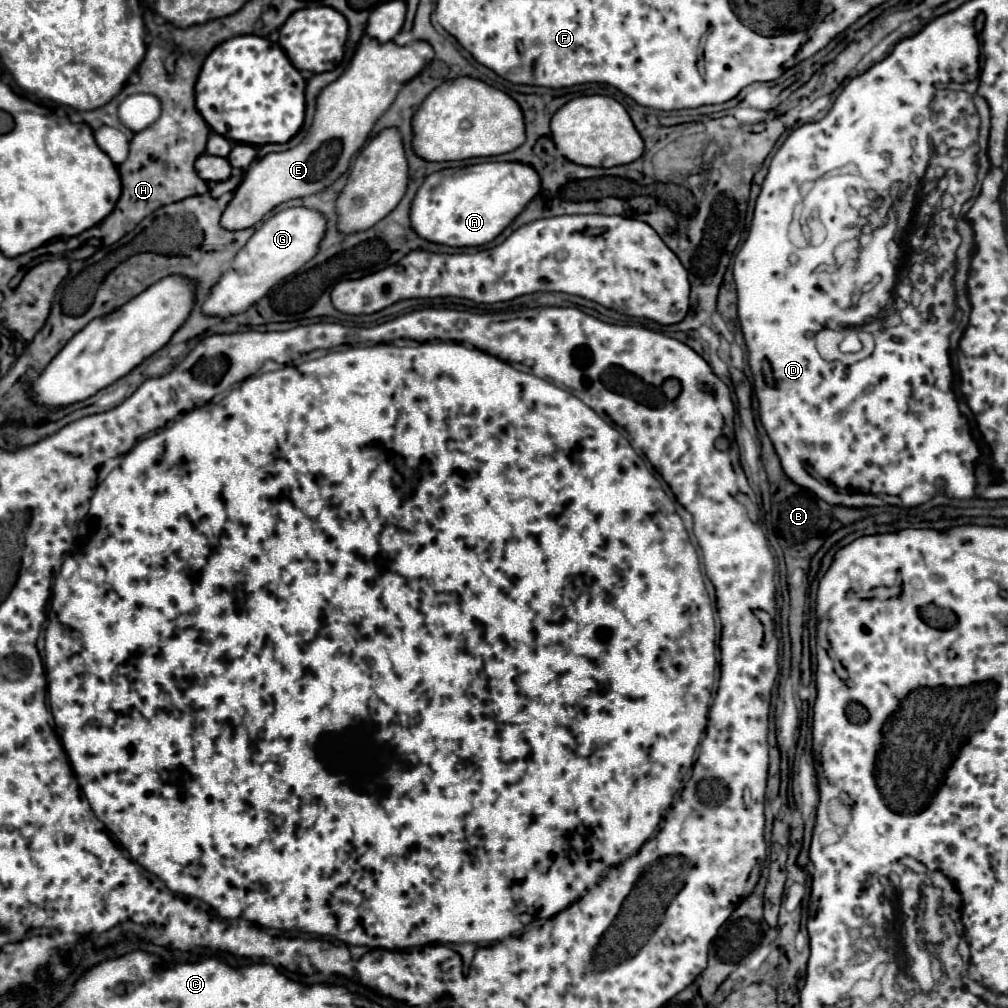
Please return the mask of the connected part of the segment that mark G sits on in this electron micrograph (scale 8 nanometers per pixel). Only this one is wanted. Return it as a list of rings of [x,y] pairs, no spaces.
[[[286,208],[274,214],[256,234],[246,242],[246,246],[236,254],[230,270],[226,270],[220,282],[212,288],[210,298],[202,304],[208,316],[230,316],[244,312],[248,306],[258,302],[276,282],[294,274],[308,260],[312,260],[326,236],[326,216],[310,208]]]

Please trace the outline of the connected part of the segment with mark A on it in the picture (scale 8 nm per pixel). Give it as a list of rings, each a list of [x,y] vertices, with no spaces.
[[[482,162],[466,168],[444,168],[430,174],[412,202],[412,228],[430,242],[454,248],[492,242],[540,192],[534,166],[522,162]]]

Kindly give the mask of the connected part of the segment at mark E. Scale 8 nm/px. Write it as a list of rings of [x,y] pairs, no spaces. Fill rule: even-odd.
[[[364,36],[344,74],[318,94],[314,122],[304,140],[292,150],[266,154],[244,172],[242,182],[234,190],[234,196],[220,218],[220,226],[230,232],[250,228],[278,204],[292,198],[312,196],[334,184],[346,172],[350,164],[348,160],[362,148],[374,122],[388,110],[404,82],[420,74],[432,58],[434,50],[428,42],[396,46],[394,42],[378,44]]]

